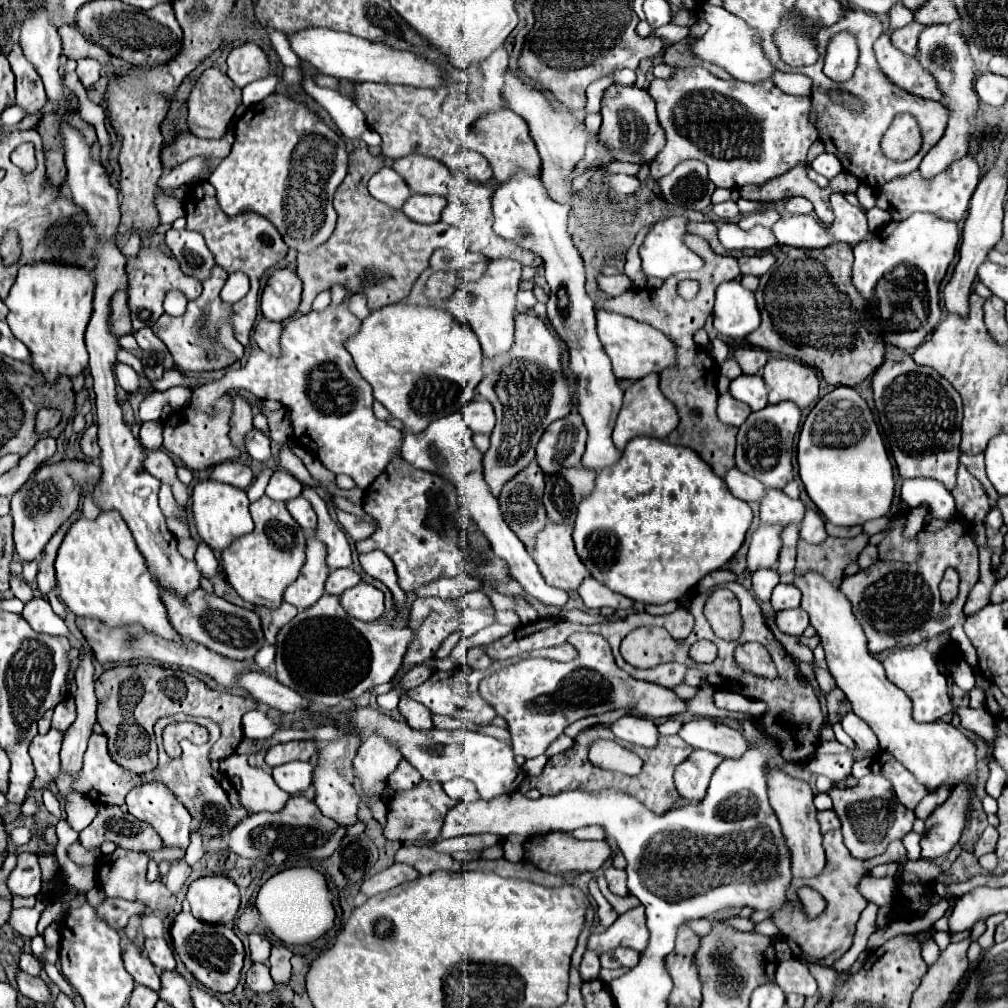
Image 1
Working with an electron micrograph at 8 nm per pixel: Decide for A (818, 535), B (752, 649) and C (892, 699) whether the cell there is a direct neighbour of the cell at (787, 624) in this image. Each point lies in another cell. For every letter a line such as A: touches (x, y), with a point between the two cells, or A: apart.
A: apart
B: apart
C: touches (807, 614)

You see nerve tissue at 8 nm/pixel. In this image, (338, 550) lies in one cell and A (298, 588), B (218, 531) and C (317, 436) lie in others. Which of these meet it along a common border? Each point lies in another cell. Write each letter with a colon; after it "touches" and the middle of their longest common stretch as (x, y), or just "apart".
A: touches (324, 550)
B: apart
C: apart

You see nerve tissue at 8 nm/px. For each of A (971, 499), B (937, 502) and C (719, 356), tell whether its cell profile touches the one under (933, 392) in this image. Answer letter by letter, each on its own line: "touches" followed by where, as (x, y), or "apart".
A: touches (955, 477)
B: touches (930, 478)
C: apart

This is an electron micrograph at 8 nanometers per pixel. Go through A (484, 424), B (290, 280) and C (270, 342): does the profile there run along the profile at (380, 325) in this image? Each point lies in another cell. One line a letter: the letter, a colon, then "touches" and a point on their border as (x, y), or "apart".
A: touches (468, 401)
B: apart
C: apart

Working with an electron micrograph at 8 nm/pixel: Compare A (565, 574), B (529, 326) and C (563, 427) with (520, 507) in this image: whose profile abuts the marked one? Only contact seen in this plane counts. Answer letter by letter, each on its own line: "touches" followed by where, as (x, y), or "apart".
A: touches (535, 536)
B: touches (513, 476)
C: touches (540, 467)

